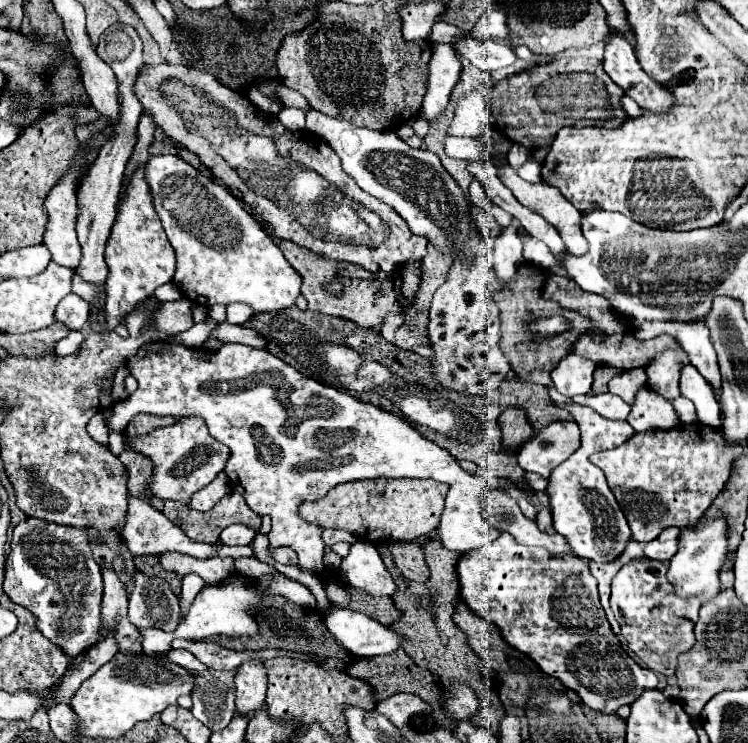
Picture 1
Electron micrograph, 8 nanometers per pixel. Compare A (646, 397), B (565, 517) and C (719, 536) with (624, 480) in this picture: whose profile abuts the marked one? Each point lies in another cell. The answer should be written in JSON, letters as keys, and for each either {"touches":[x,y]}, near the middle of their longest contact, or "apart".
{"A":{"touches":[656,429]},"B":{"touches":[615,498]},"C":{"touches":[691,523]}}

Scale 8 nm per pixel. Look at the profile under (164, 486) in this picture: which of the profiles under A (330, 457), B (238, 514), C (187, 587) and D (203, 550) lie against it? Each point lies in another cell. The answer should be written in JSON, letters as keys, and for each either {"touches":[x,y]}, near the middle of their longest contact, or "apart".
{"A":{"touches":[211,435]},"B":{"touches":[173,500]},"C":"apart","D":{"touches":[154,506]}}

